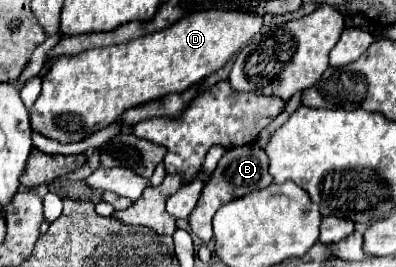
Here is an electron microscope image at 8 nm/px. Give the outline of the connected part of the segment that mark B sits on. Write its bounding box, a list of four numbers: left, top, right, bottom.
[188,144,272,242]

